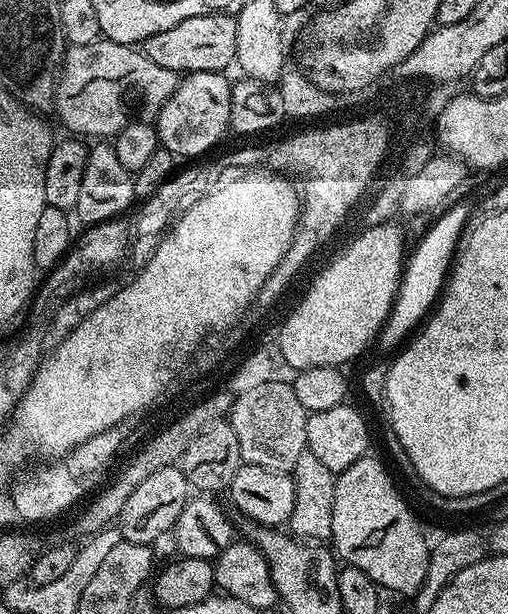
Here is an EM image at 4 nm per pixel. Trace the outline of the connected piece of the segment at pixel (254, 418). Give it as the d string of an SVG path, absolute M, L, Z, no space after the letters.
M265 383L238 395L229 415L229 425L237 432L243 462L282 474L290 472L297 464L297 456L308 453L308 413L301 400L297 400L294 385L289 383Z

